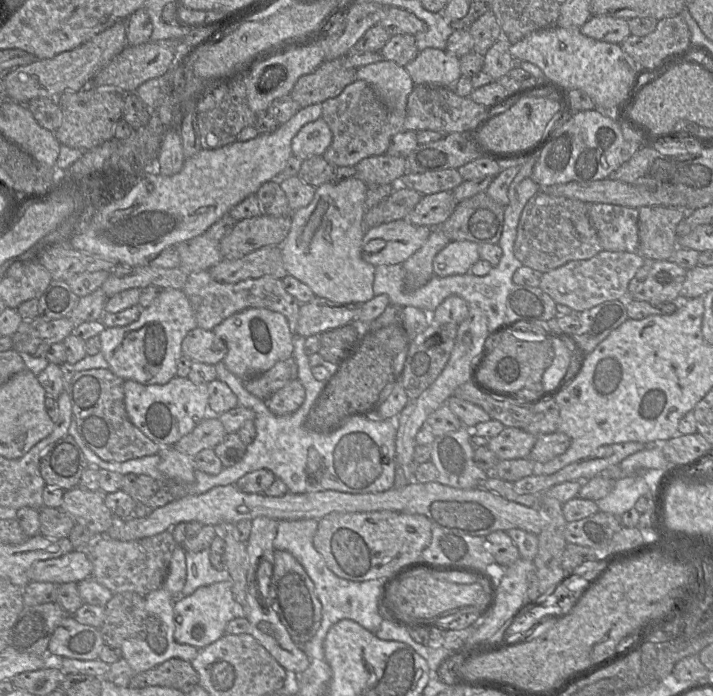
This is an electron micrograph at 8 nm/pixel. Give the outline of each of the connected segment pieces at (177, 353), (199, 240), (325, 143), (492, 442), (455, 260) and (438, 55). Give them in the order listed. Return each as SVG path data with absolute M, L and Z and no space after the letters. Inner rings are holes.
M163 288L149 307L141 309L136 321L123 327L105 328L100 333L100 352L109 364L108 369L124 381L132 380L143 385L166 384L177 376L177 361L182 356L181 344L184 337L197 327L190 302L184 292L179 289Z
M205 234L180 242L177 244L180 267L187 273L209 270L223 259L219 242Z
M321 116L304 125L293 137L291 142L292 155L301 160L323 155L331 145L332 139L332 132Z
M505 427L501 433L488 440L488 448L499 460L529 458L537 436L517 427Z
M451 241L433 260L434 275L445 277L470 272L479 259L478 244L472 241Z
M437 48L422 50L405 69L415 85L447 87L462 76L460 58Z

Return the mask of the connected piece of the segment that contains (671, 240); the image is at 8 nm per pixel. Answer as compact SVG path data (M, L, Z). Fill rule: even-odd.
M643 206L638 209L639 253L652 260L668 260L677 249L677 227L687 212L681 208Z

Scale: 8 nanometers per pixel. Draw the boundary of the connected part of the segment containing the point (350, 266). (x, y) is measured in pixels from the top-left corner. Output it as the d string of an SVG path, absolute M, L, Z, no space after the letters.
M358 177L324 183L316 188L311 203L294 211L292 225L283 242L282 256L291 276L310 287L316 297L338 303L366 303L374 298L375 266L362 258L365 235L365 200L368 186Z

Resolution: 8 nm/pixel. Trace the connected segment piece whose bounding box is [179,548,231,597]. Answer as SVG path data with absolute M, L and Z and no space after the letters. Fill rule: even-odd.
M210 548L200 552L186 552L187 577L179 597L189 596L201 586L231 579L227 569L217 570L211 564L211 552Z

